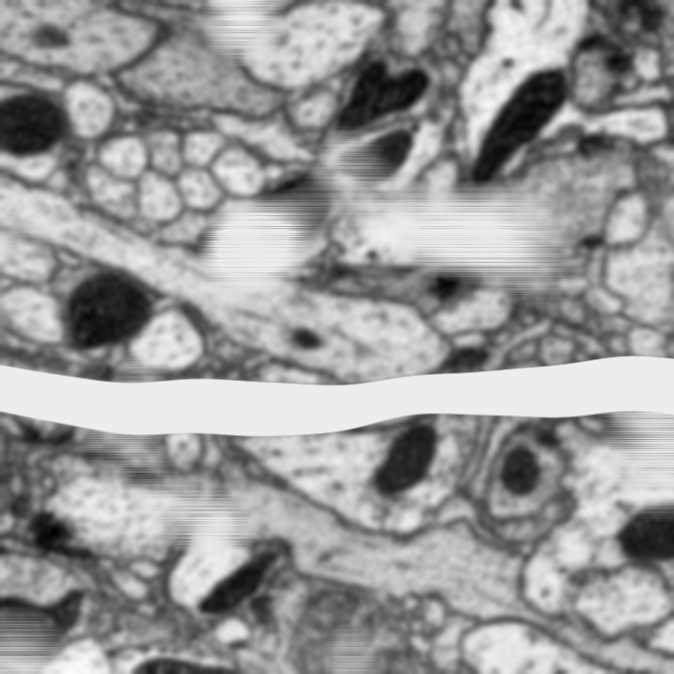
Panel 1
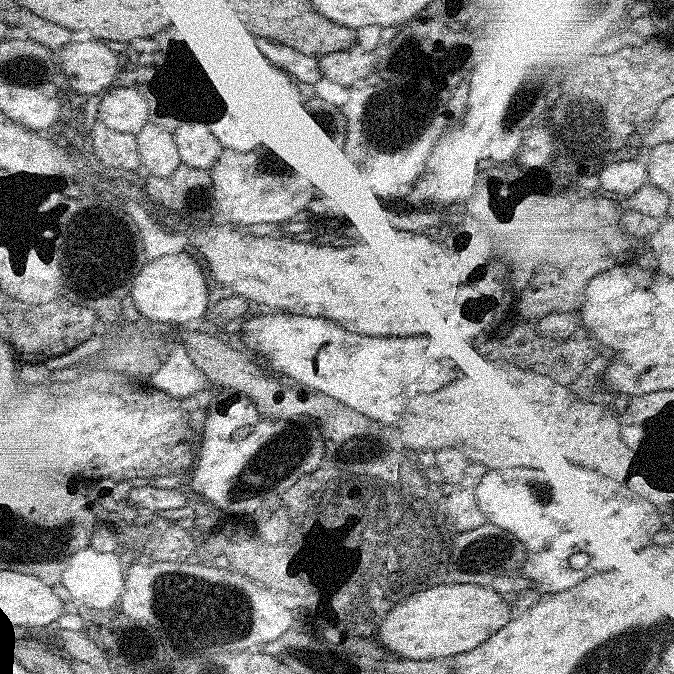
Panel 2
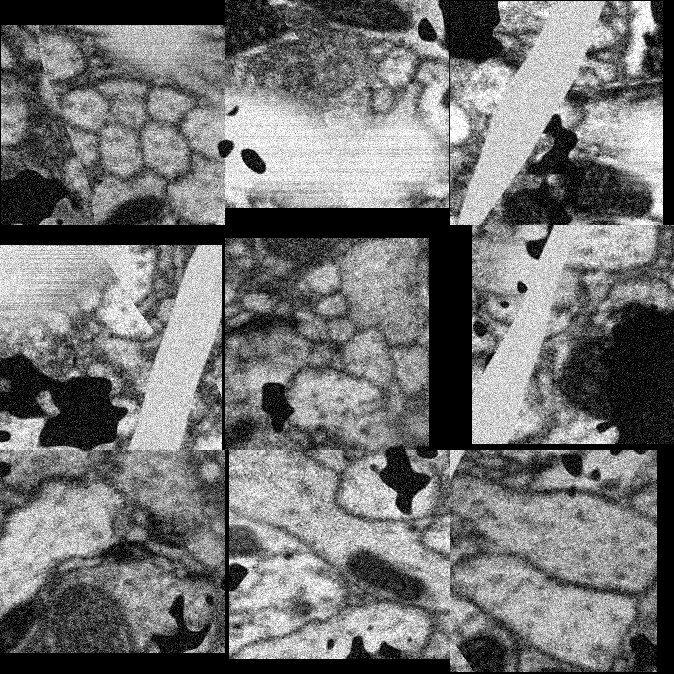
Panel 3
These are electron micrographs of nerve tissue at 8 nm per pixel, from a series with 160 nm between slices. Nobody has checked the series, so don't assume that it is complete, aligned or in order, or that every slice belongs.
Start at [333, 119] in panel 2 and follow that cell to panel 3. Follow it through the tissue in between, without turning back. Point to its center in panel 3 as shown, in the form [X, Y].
[214, 193]

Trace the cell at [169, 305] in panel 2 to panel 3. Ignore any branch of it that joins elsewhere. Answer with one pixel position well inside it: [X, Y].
[123, 273]

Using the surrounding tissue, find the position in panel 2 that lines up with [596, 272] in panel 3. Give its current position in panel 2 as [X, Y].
[383, 27]

